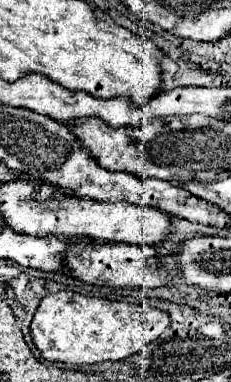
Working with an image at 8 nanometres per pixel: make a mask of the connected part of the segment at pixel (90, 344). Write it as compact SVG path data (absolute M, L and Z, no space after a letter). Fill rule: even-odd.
M62 290L40 300L30 324L30 334L44 360L64 364L96 364L106 360L124 360L136 354L156 340L168 326L170 316L158 308Z

